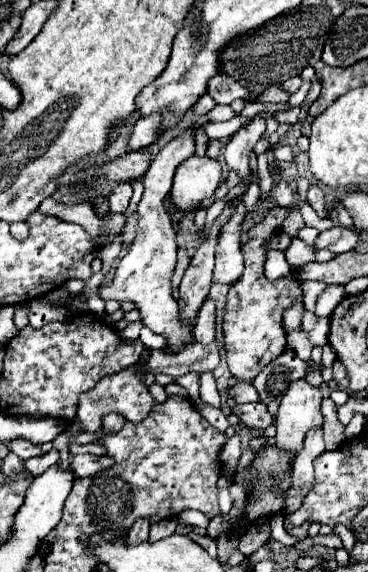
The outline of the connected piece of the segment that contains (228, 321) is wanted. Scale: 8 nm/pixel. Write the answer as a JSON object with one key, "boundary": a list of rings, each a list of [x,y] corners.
{"boundary":[[[273,206],[267,214],[267,218],[247,232],[247,242],[243,242],[241,252],[245,258],[245,272],[243,276],[231,286],[227,304],[225,304],[225,316],[223,316],[223,334],[225,334],[225,356],[229,370],[235,378],[243,382],[251,382],[257,372],[261,372],[273,358],[277,358],[285,348],[285,330],[281,326],[283,312],[291,308],[291,304],[303,300],[303,290],[299,286],[299,280],[289,274],[277,280],[267,280],[263,274],[263,256],[267,252],[265,244],[281,232],[283,220],[289,216],[289,208]]]}

